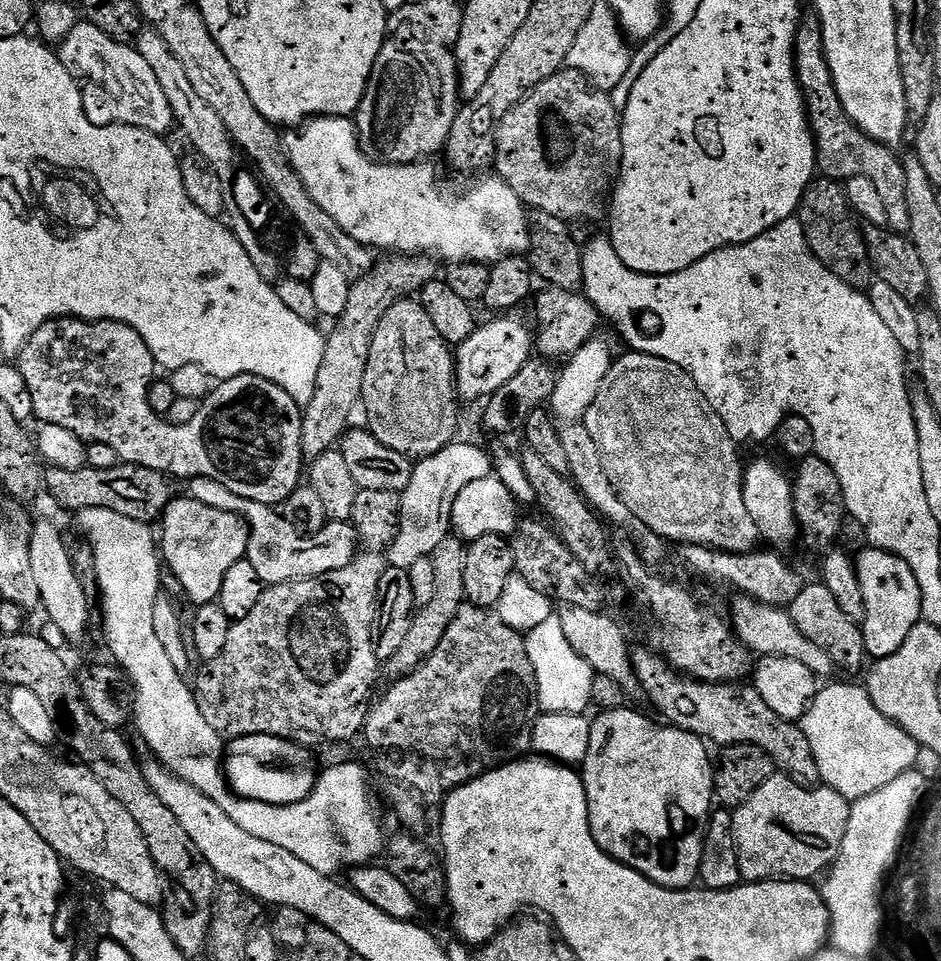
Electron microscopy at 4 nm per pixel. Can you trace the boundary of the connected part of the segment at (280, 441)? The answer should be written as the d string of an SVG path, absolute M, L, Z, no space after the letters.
M62 316L58 320L51 320L43 324L38 330L34 330L30 342L26 342L26 346L20 352L18 367L22 370L22 378L26 378L26 386L30 386L30 398L34 398L34 416L40 424L62 426L62 430L70 430L77 438L88 444L110 446L120 455L123 463L153 468L175 478L177 481L181 480L180 482L187 482L194 478L210 478L214 482L222 482L222 486L226 486L226 490L230 490L250 502L262 502L269 506L283 505L290 498L290 494L294 494L294 490L301 487L302 473L306 468L306 461L302 452L304 414L301 405L296 404L294 398L290 398L290 394L286 394L286 390L282 390L282 386L278 386L266 378L235 376L229 380L219 381L202 401L202 410L198 414L194 414L194 419L186 422L186 426L174 426L165 423L163 425L164 433L156 432L152 436L154 417L148 401L148 388L154 379L152 351L150 346L146 346L142 334L138 334L138 330L134 330L129 324L123 324L117 320L77 320L70 316Z

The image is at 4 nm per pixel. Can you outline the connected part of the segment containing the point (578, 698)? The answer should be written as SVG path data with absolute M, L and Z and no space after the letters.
M552 615L542 626L534 626L526 634L524 642L536 675L536 698L544 712L561 712L575 716L587 713L592 704L593 670L566 642L559 615Z

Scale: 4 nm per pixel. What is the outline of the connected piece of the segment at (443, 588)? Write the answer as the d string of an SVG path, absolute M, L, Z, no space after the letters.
M449 534L442 542L438 542L438 550L434 550L431 555L434 575L438 581L438 586L434 589L434 599L415 609L410 630L406 634L406 642L402 642L402 646L398 646L398 650L386 661L386 672L388 668L389 677L399 678L410 675L426 658L430 658L430 654L434 654L434 650L438 650L438 642L442 642L442 634L446 634L450 622L454 622L458 610L466 604L464 583L467 553L465 541L455 534Z

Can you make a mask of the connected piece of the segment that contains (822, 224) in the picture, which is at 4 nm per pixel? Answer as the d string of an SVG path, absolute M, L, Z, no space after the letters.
M827 178L813 179L804 192L798 219L810 250L816 255L818 262L822 262L822 266L826 266L830 274L834 274L834 278L857 290L871 288L874 281L872 262L868 257L861 223L848 204L848 193L843 183Z

